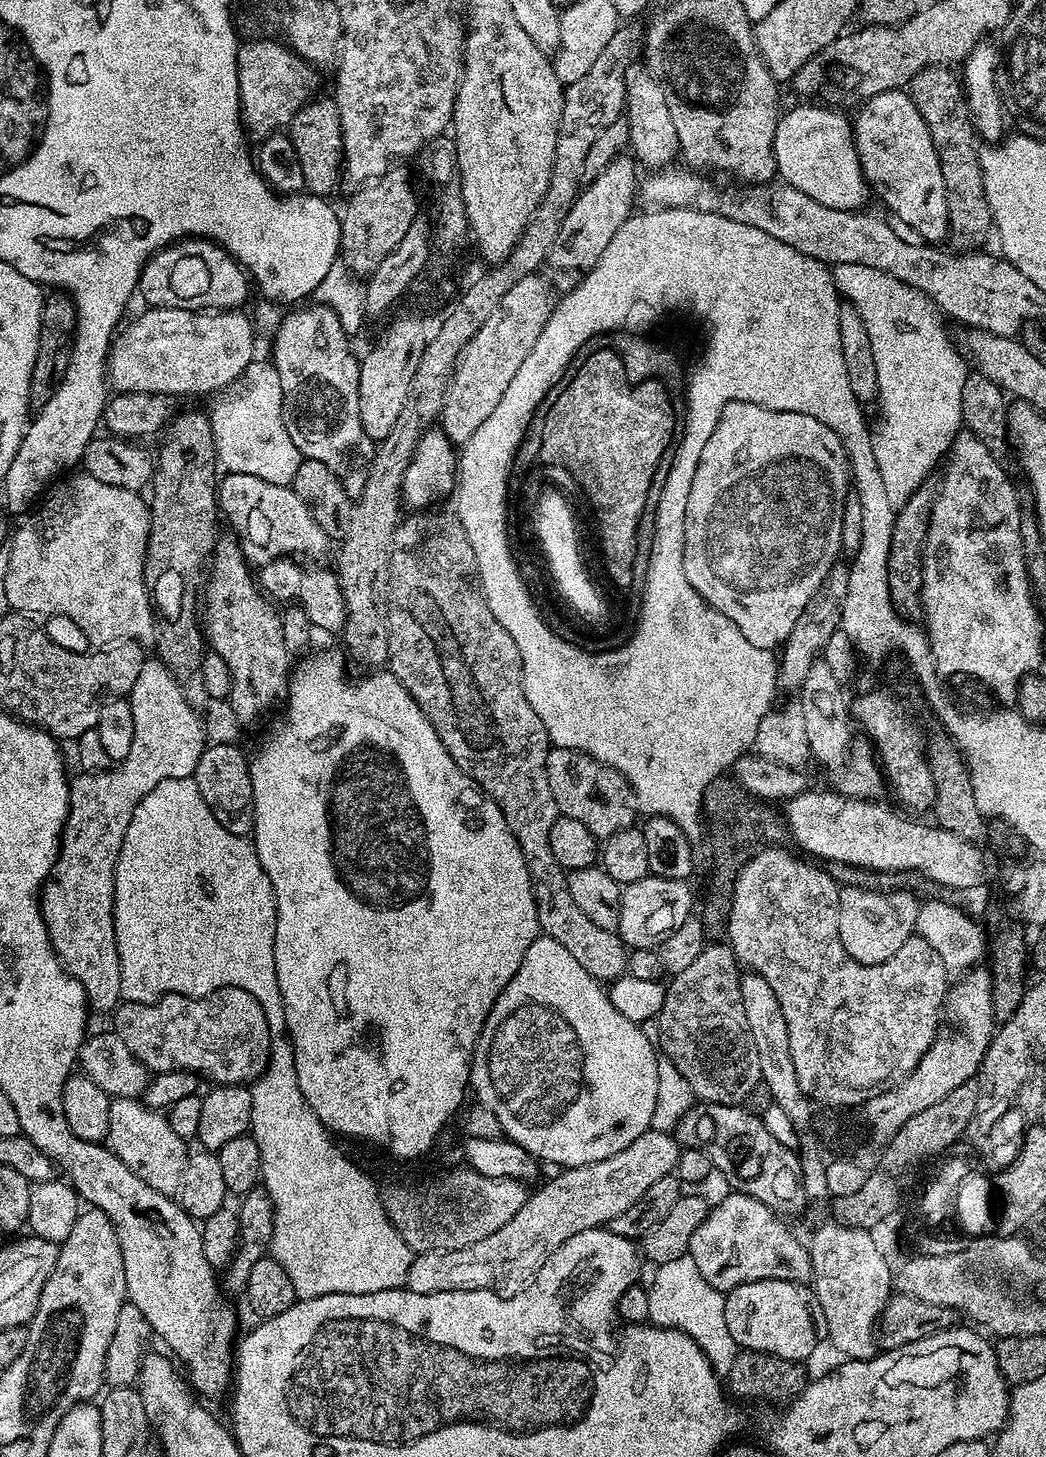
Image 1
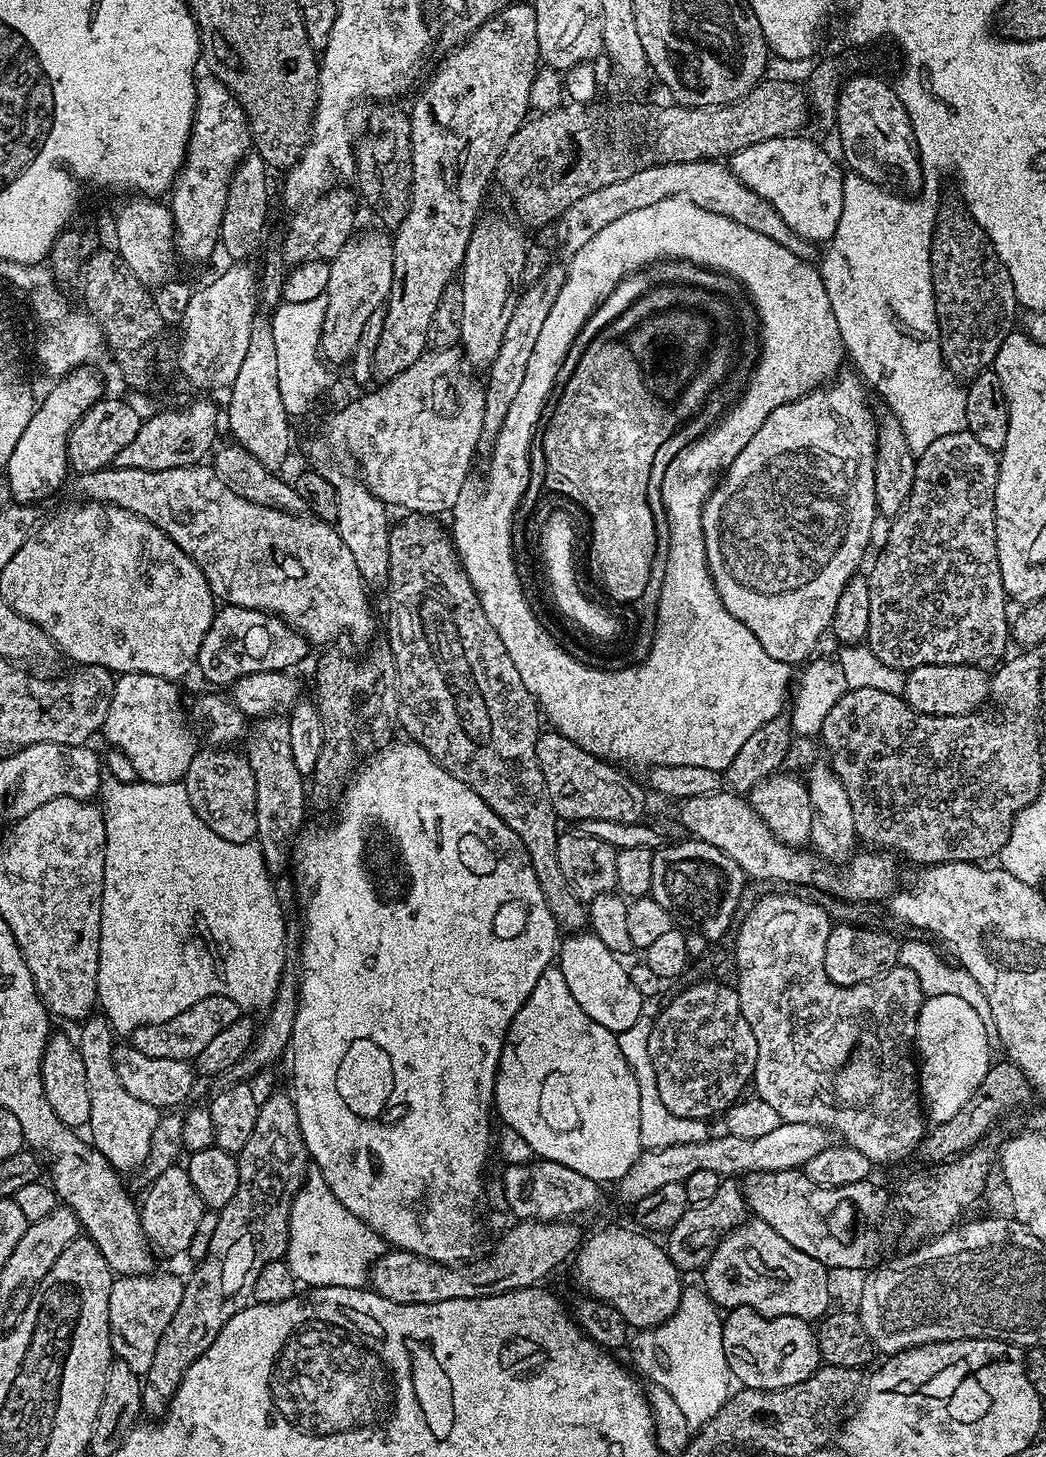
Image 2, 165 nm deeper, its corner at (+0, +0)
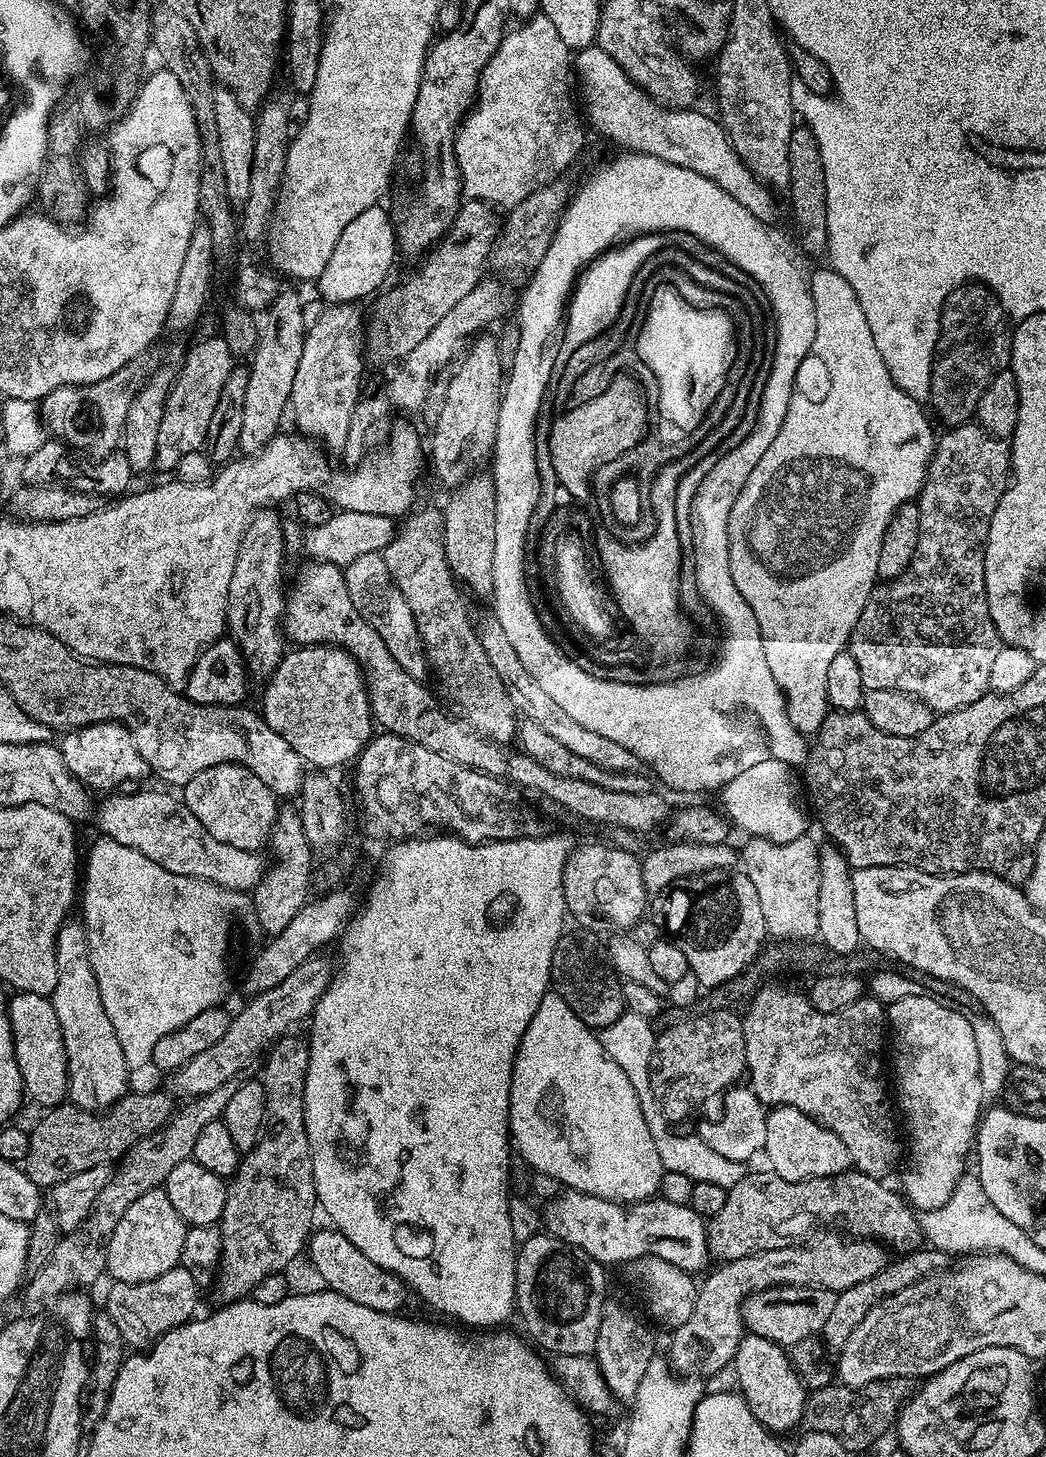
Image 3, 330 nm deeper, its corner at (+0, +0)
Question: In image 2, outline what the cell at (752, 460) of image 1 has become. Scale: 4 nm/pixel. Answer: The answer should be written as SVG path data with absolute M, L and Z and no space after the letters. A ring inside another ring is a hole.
M856 374L844 375L837 375L827 386L815 388L812 392L801 396L799 400L778 406L778 410L770 413L766 422L758 426L758 434L754 434L754 438L750 438L750 442L742 446L742 454L734 458L732 465L721 475L720 483L712 489L712 493L704 501L702 534L705 538L706 562L722 605L754 634L754 638L758 638L762 650L766 650L770 658L778 658L789 666L797 666L796 664L800 663L803 665L816 652L814 651L816 643L823 638L824 632L826 636L831 629L838 598L841 597L842 590L852 576L861 571L860 563L864 560L864 551L872 540L872 527L875 526L876 520L878 521L874 498L876 417L873 409L868 409L869 393L861 377Z

